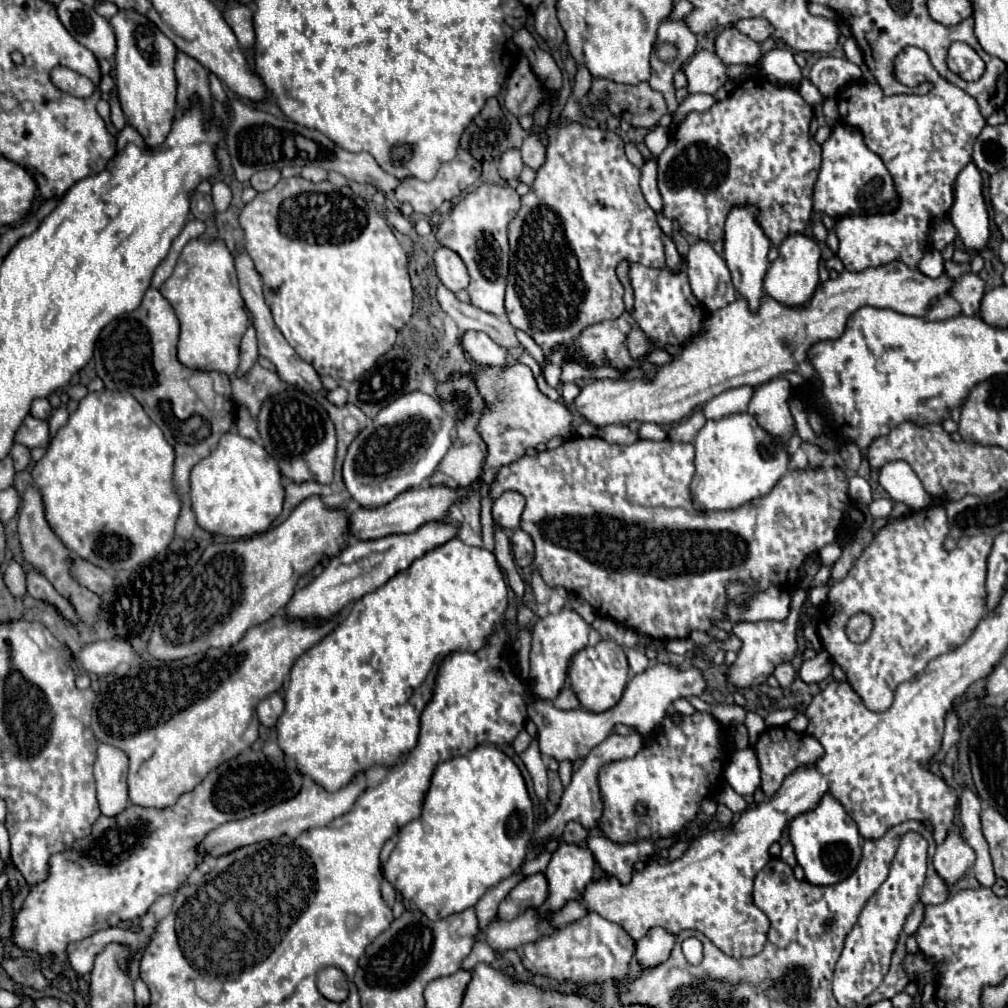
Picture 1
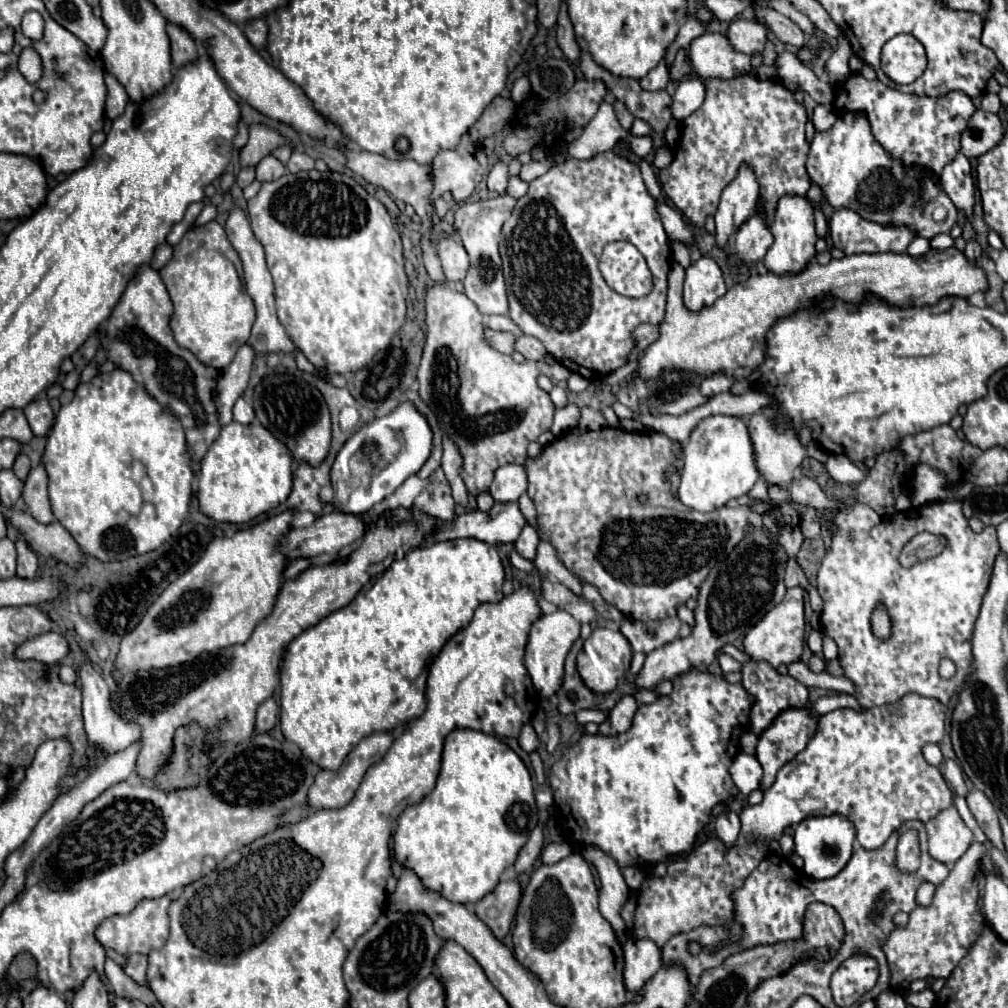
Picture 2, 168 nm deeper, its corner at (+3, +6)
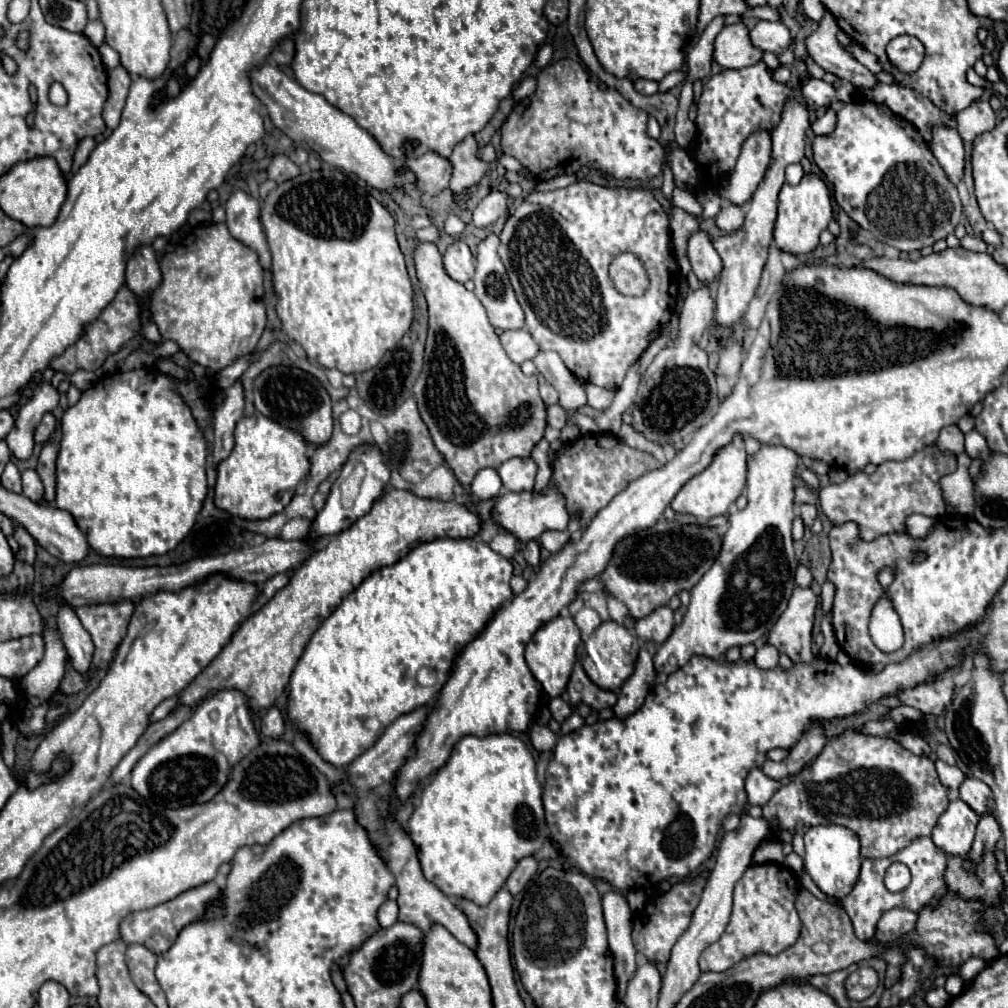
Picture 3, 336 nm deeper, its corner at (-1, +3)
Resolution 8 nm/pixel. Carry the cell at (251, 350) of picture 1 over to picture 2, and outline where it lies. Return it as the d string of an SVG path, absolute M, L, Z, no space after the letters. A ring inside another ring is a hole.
M244 343L238 349L234 361L220 373L218 387L216 387L216 393L218 393L216 407L218 407L218 415L220 415L220 425L228 425L232 421L232 405L248 387L254 357L256 357L256 353L254 353L254 349L250 349L250 343Z

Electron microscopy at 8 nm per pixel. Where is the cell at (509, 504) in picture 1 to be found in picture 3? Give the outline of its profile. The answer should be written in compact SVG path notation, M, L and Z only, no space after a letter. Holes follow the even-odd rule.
M510 458L498 468L502 484L510 492L532 490L536 472L538 472L538 466L532 458Z

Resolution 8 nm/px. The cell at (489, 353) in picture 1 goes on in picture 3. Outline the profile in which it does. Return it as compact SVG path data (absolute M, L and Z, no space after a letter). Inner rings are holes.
M526 328L522 330L508 330L500 336L500 342L506 350L506 354L510 356L510 360L514 360L516 364L522 364L524 360L532 360L540 348L534 342L534 338L530 336L530 332Z

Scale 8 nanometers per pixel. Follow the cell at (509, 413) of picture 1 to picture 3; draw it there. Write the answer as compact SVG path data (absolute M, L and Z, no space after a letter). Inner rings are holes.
M418 242L418 246L414 248L414 264L418 284L428 302L430 316L424 368L418 380L414 382L414 396L418 402L420 416L434 440L434 446L438 448L446 464L452 468L460 484L468 488L480 468L498 468L508 458L530 456L534 444L544 436L546 404L538 394L536 376L524 376L520 366L506 356L498 336L494 334L492 324L488 322L486 308L482 308L482 302L460 282L452 280L446 274L438 246L432 242Z

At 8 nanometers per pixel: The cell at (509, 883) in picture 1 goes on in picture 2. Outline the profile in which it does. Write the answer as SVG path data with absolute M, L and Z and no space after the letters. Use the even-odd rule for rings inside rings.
M548 843L544 847L540 859L542 859L542 863L556 863L556 861L568 857L570 853L572 853L572 849L568 843Z

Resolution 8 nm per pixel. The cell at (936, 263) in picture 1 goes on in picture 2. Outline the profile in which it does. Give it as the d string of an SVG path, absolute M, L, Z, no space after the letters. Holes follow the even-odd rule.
M916 237L910 245L908 245L908 255L910 257L924 257L930 251L930 241L924 237Z

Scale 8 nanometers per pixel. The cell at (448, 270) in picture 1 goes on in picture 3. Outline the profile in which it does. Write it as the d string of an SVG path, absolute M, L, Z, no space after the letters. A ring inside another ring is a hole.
M456 240L444 254L444 268L456 282L466 282L474 276L474 256L464 240Z

